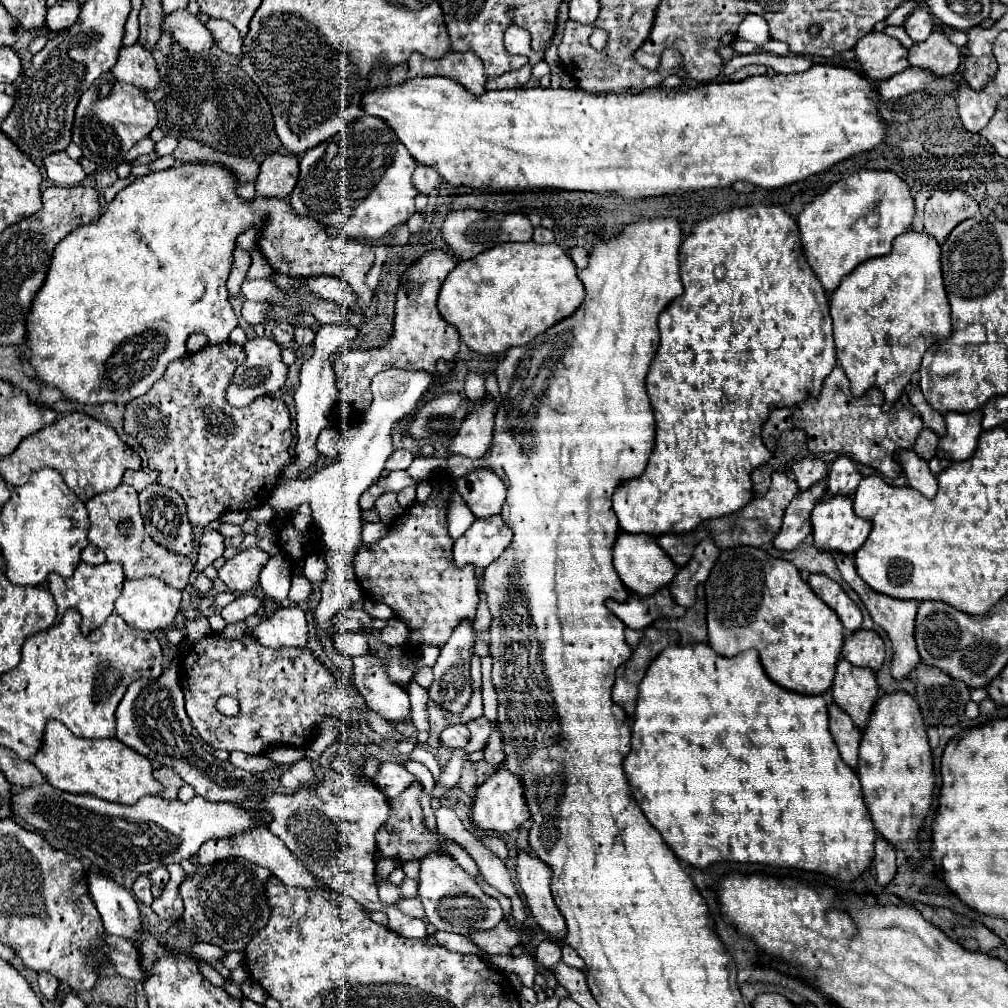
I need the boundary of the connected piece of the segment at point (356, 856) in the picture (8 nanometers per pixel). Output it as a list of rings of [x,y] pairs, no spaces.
[[[333,768],[323,772],[323,778],[313,788],[301,788],[293,794],[277,794],[271,792],[263,796],[259,802],[259,812],[265,812],[271,820],[267,828],[283,840],[283,844],[301,860],[305,862],[305,870],[315,876],[323,886],[333,888],[345,896],[351,896],[355,902],[359,902],[365,910],[383,910],[389,916],[389,928],[393,932],[399,932],[407,938],[425,938],[425,922],[419,918],[405,916],[397,906],[383,906],[377,896],[377,884],[375,884],[375,832],[389,816],[389,802],[379,792],[379,788],[369,778],[359,776],[345,776]]]

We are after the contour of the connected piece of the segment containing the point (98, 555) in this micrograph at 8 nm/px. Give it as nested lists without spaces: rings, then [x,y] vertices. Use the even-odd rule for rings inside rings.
[[[89,544],[89,546],[83,548],[83,562],[91,564],[91,566],[97,566],[97,564],[103,564],[105,558],[103,558],[103,552],[99,548],[95,548],[95,546]]]

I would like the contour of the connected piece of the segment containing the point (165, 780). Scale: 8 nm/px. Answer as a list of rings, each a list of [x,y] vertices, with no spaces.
[[[163,766],[155,768],[153,778],[163,786],[163,792],[161,792],[163,798],[169,798],[169,800],[177,798],[177,792],[179,792],[183,780],[175,772],[171,772],[171,768],[163,768]]]

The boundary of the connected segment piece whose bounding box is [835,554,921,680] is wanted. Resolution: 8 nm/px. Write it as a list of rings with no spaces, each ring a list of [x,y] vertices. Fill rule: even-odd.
[[[835,554],[835,562],[837,562],[837,568],[843,576],[843,580],[859,594],[859,598],[863,600],[867,612],[871,614],[871,618],[889,634],[891,638],[891,644],[893,644],[893,662],[891,662],[891,672],[893,676],[899,680],[899,678],[905,678],[907,674],[911,674],[915,670],[915,666],[921,662],[919,654],[917,654],[917,648],[915,648],[915,638],[913,638],[913,628],[915,628],[915,614],[917,614],[917,606],[919,602],[917,600],[899,600],[899,598],[891,598],[891,596],[885,596],[881,592],[875,592],[873,588],[867,588],[867,584],[861,580],[861,576],[857,574],[855,570],[855,564],[853,564],[853,558],[847,556],[847,554]]]

